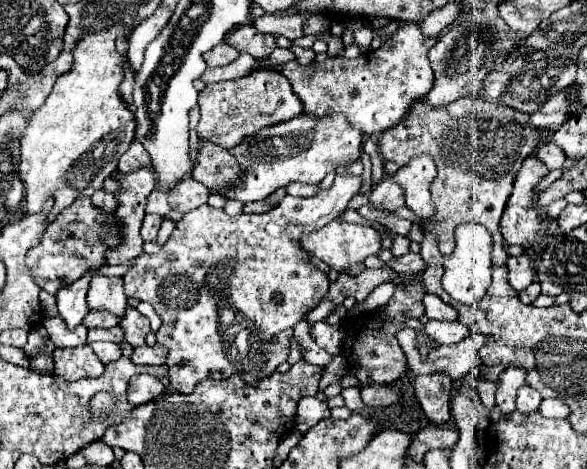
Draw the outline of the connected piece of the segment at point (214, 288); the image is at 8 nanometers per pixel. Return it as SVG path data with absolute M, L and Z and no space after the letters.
M338 174L332 188L320 190L312 198L284 196L274 210L264 214L228 216L222 208L202 204L176 222L170 240L158 254L142 254L136 260L136 266L124 276L124 292L130 298L152 304L160 314L162 326L156 332L156 340L170 350L166 364L170 384L176 392L190 394L200 380L224 380L234 374L240 374L246 382L256 382L288 360L292 326L306 318L330 286L326 274L310 262L310 254L300 246L300 240L338 218L350 198L360 192L360 184L362 176Z

